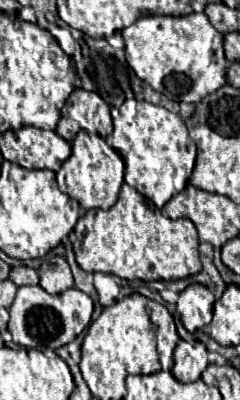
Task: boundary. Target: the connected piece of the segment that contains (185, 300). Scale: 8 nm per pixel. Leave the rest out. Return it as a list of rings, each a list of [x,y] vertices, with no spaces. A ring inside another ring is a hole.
[[[193,283],[183,293],[179,293],[177,311],[187,331],[193,333],[211,321],[213,301],[215,301],[213,293],[199,283]]]

